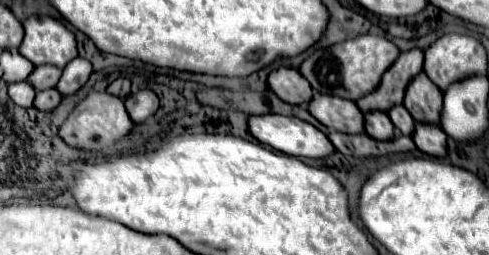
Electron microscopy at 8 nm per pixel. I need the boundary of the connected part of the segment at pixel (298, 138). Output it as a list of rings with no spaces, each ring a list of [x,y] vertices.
[[[253,115],[249,129],[259,143],[265,143],[285,155],[323,159],[335,153],[335,147],[317,127],[285,115]]]

